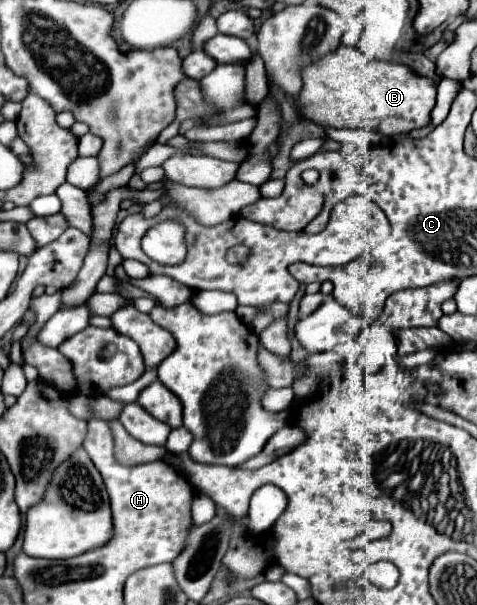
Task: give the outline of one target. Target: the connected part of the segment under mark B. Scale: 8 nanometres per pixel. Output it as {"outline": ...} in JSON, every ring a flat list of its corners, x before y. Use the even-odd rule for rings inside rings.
{"outline":[[340,45,338,51,306,65,300,75,304,83,298,93,298,111,323,128,376,129,386,137,396,137,426,127,436,103,432,79,416,75,404,63,370,59,356,47]]}

